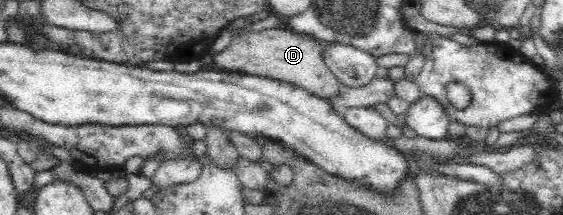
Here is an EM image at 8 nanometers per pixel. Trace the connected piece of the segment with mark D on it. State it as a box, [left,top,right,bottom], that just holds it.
[211,26,348,99]

